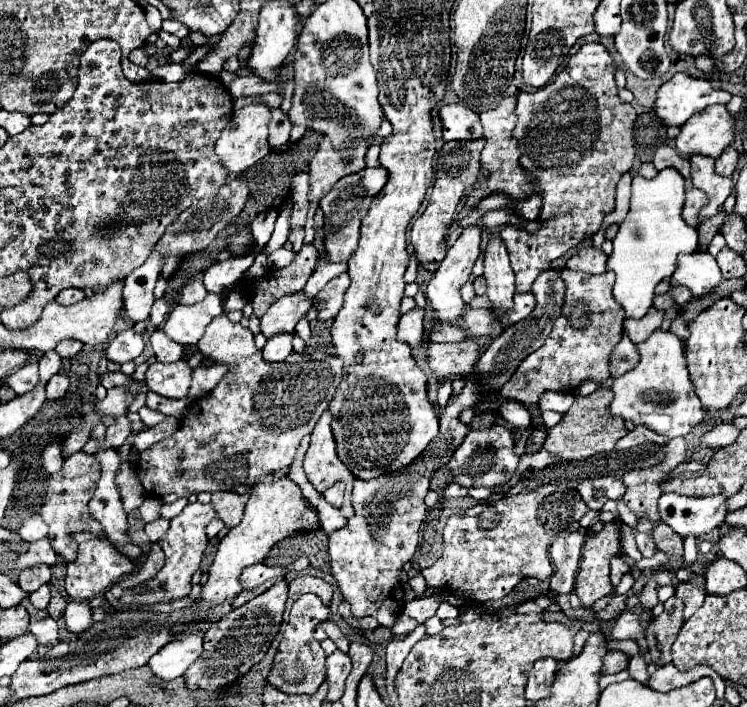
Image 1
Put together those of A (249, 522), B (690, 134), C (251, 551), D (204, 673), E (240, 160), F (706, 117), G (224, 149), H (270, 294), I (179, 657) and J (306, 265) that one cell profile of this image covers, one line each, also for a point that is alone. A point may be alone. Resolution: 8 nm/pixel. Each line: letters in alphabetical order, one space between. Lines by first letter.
A C
B F
D
E G
H J
I

